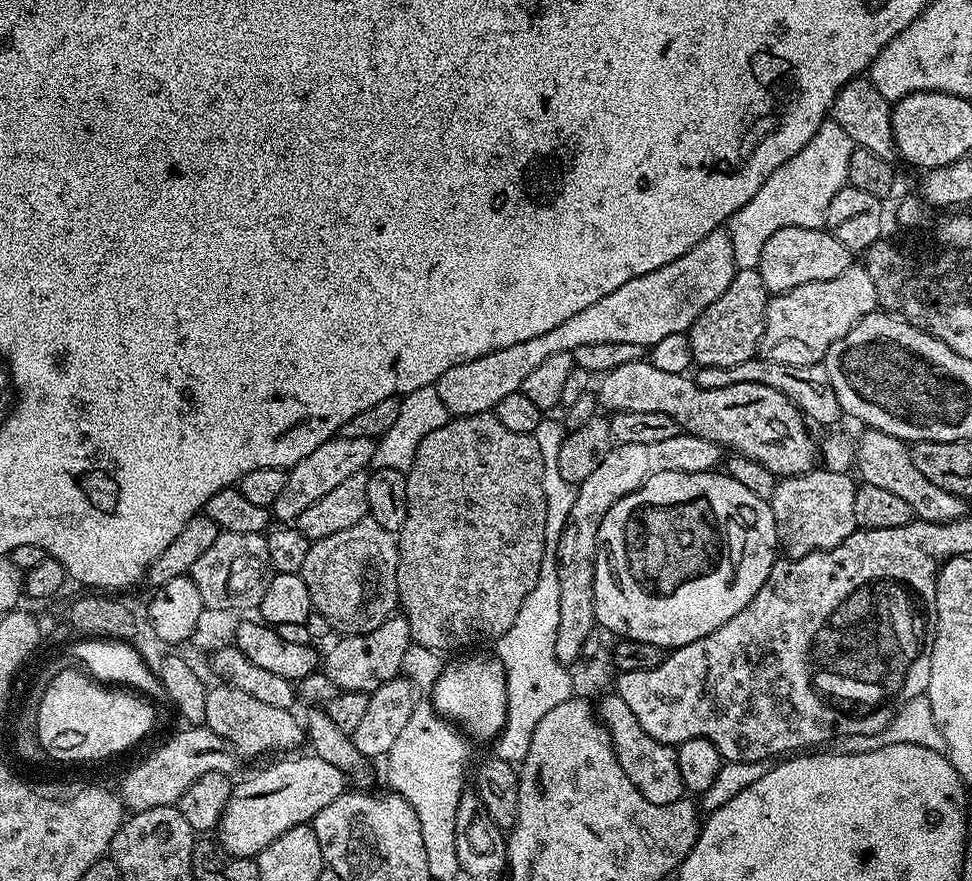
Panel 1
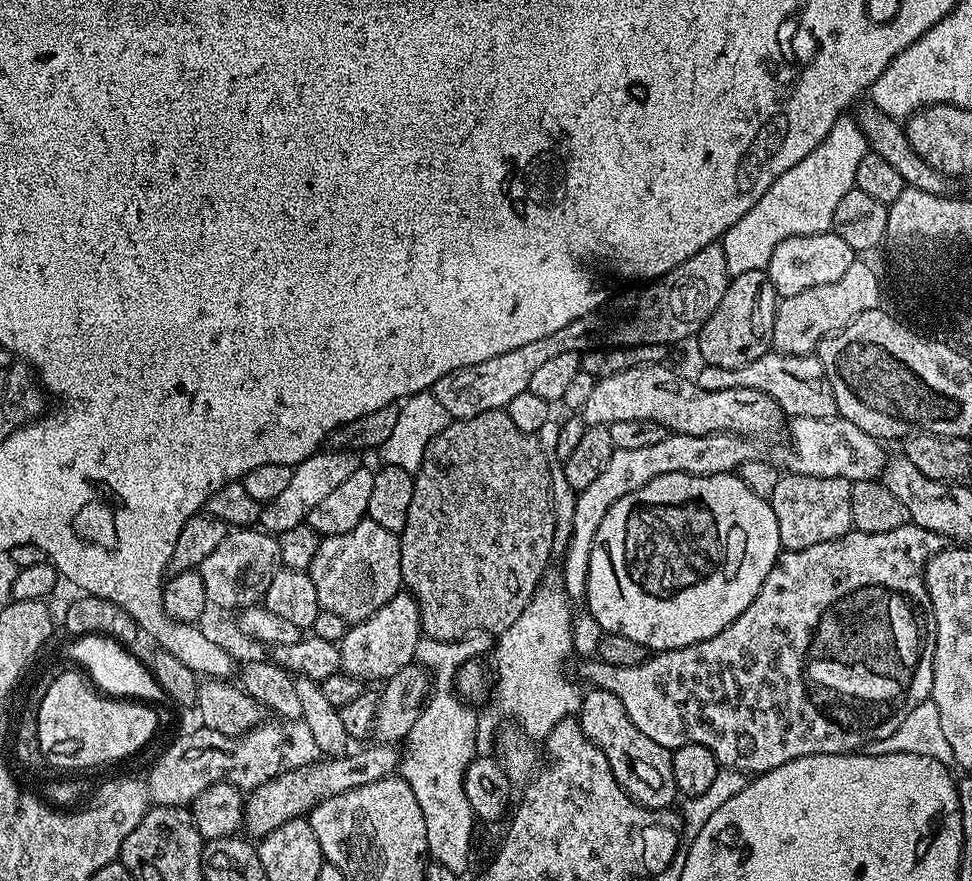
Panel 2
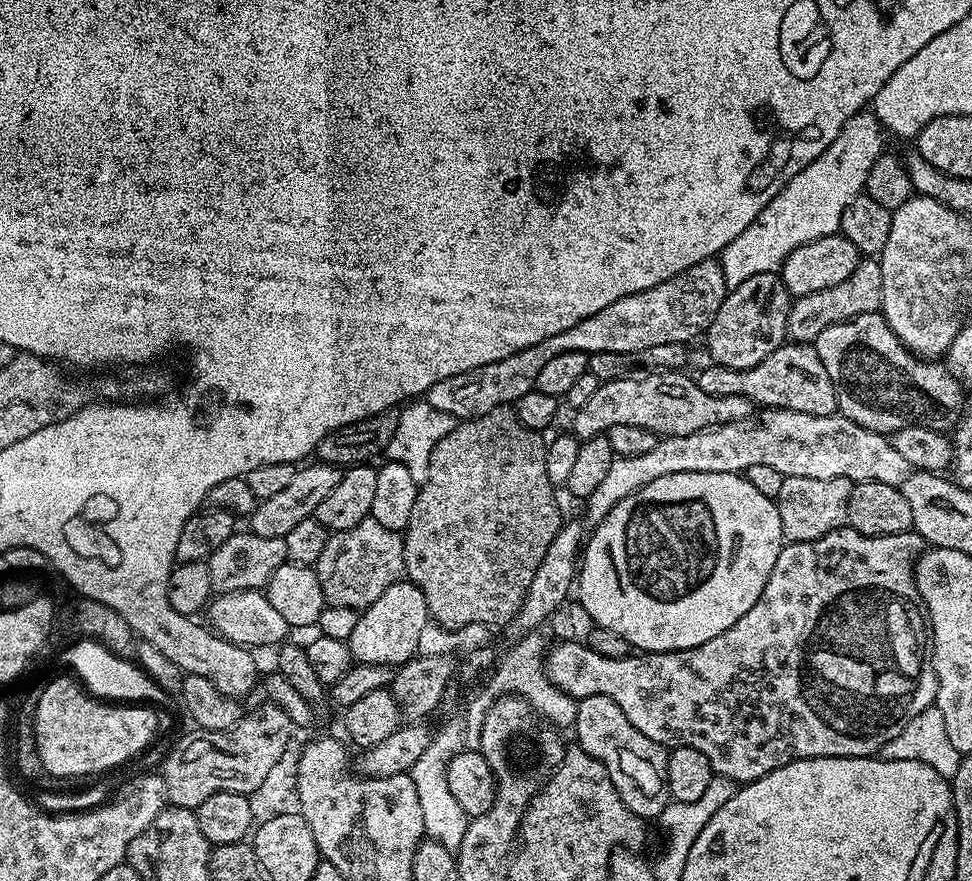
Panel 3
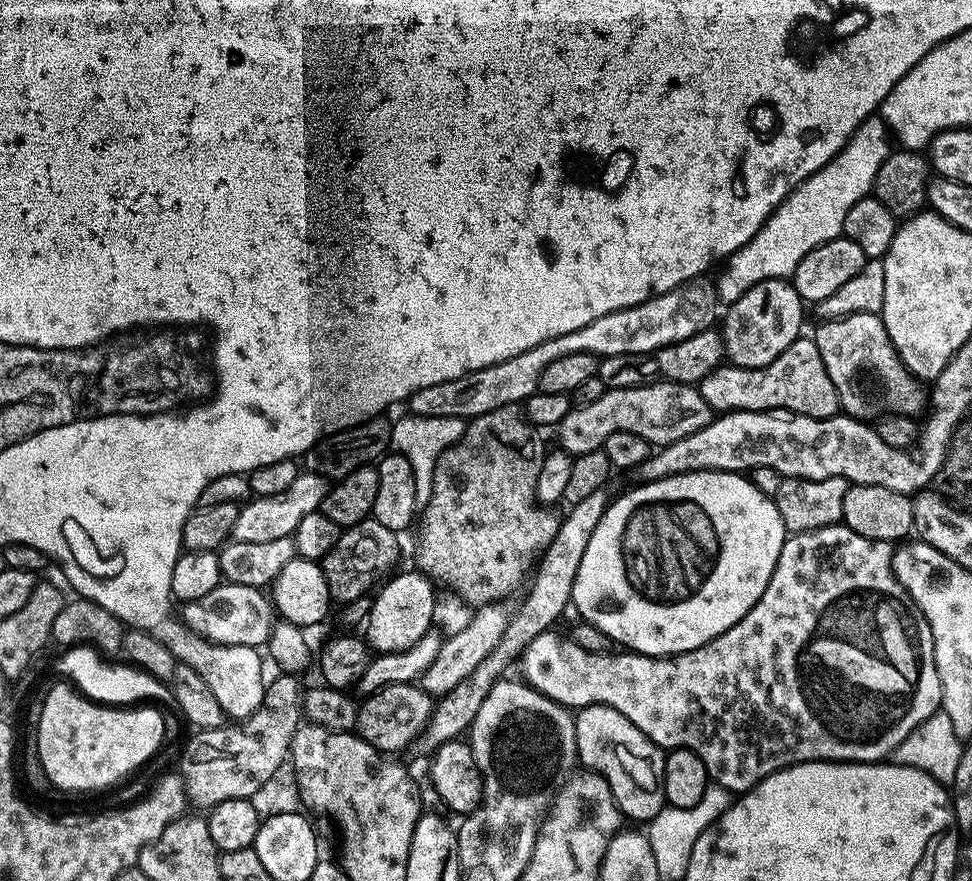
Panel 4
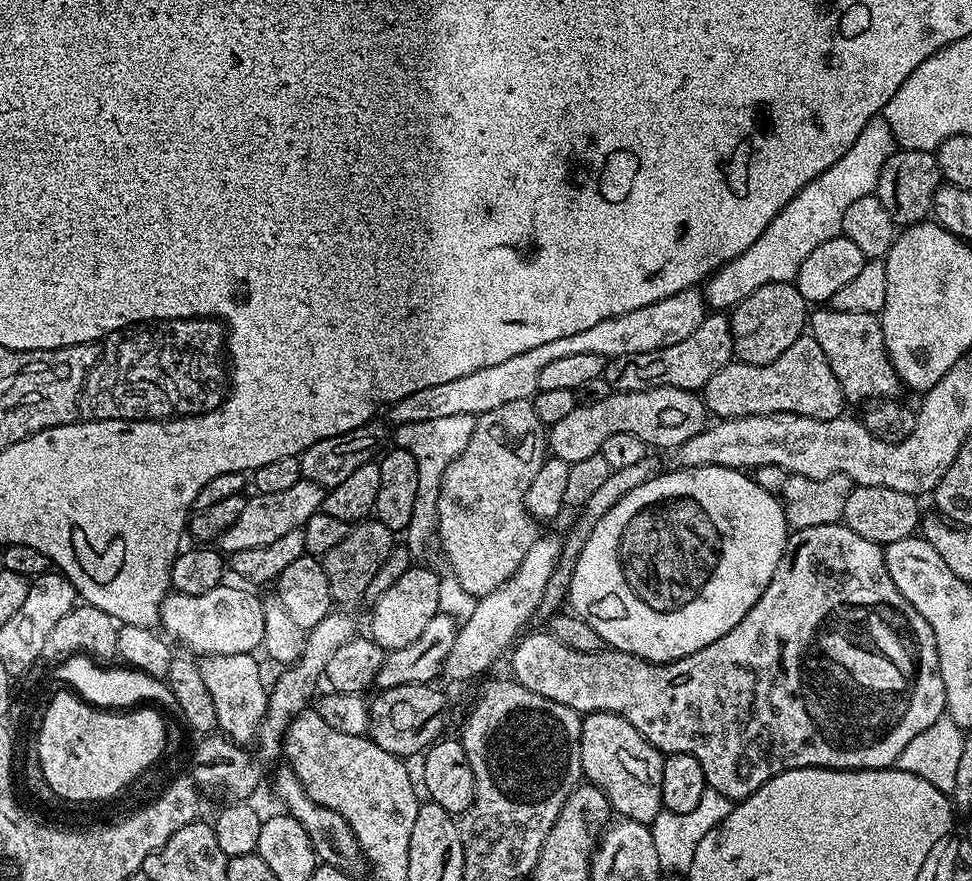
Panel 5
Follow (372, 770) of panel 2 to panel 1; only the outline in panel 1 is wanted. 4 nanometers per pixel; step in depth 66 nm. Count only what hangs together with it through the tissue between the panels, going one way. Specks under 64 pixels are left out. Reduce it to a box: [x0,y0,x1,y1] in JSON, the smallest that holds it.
[218,754,346,856]

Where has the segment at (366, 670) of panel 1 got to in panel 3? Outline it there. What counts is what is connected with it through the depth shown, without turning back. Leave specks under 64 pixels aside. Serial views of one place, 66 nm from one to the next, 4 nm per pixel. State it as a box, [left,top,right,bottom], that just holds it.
[346,578,430,666]

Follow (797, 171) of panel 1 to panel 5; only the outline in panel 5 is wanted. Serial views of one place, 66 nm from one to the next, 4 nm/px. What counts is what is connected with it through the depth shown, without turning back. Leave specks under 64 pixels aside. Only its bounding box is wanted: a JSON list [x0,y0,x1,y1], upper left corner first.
[706,116,897,310]

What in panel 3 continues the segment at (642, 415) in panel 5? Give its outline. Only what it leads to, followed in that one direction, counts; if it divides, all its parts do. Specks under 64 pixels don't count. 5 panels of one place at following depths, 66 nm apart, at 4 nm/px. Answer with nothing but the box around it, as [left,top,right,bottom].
[571,370,754,442]

